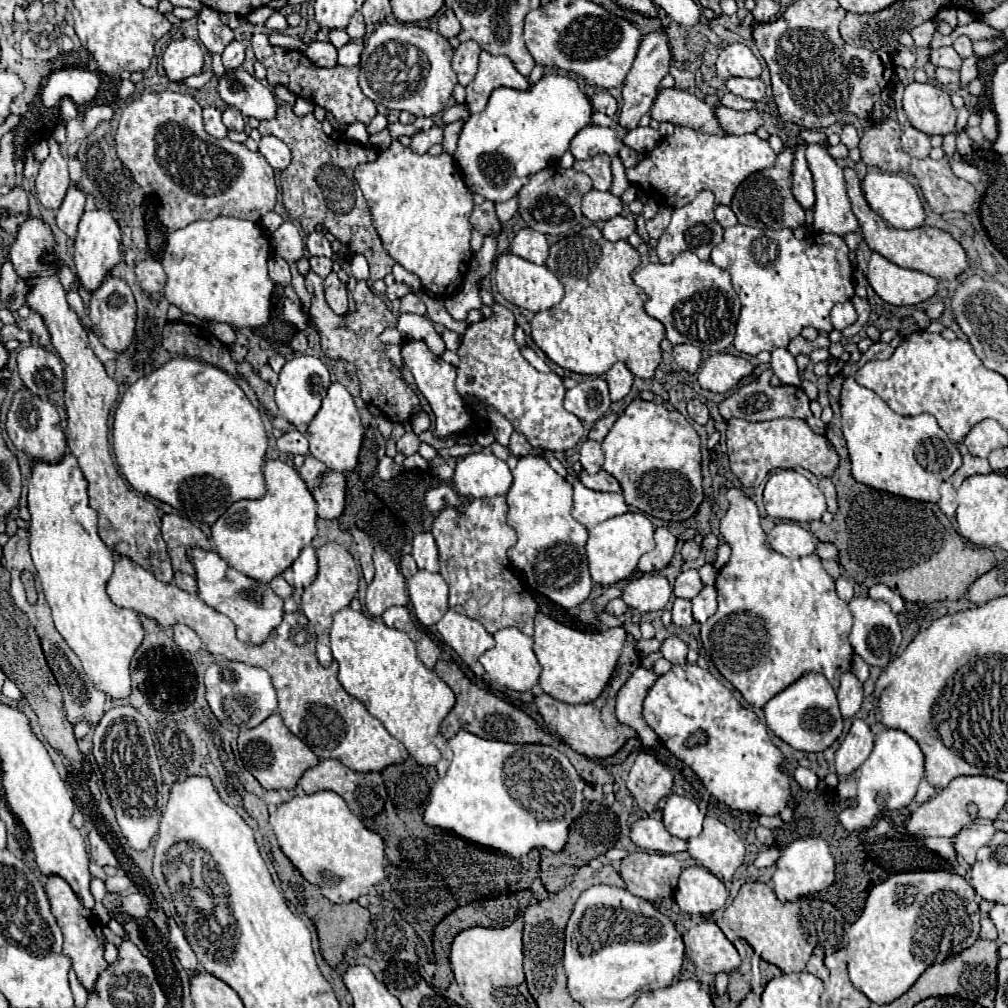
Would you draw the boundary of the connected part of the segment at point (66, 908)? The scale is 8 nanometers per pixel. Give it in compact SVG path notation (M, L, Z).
M48 875L44 889L46 889L46 897L50 901L52 913L64 935L64 955L68 955L72 959L72 969L76 971L76 975L82 981L82 985L86 987L86 991L92 993L98 975L108 967L108 963L104 961L104 935L102 935L102 927L100 927L102 923L90 909L86 909L80 903L80 899L72 891L72 887L62 877Z

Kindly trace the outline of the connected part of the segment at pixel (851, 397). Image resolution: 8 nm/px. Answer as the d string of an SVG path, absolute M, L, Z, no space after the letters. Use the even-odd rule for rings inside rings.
M846 375L838 403L852 461L852 477L858 483L916 501L936 503L940 499L940 483L962 465L962 457L956 443L940 429L934 415L896 415L876 393L858 385L854 375ZM920 463L924 463L924 467Z

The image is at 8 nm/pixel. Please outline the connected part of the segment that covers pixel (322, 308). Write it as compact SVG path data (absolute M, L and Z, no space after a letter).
M310 271L306 275L306 287L312 295L310 313L312 313L314 323L320 329L320 343L322 343L324 355L330 359L342 359L342 361L354 363L356 371L360 373L362 399L366 403L374 405L376 409L380 409L382 415L386 419L390 419L392 423L408 423L412 415L422 411L422 407L420 407L420 401L418 401L416 393L412 391L412 387L402 379L400 369L386 357L386 345L380 341L380 333L384 329L396 327L396 319L388 311L386 303L376 293L370 291L366 281L358 281L358 285L354 289L356 311L350 315L338 317L326 303L322 277L318 277L316 273Z

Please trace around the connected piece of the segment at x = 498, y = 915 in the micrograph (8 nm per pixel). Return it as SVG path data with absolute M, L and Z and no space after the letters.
M502 895L502 897L496 897L496 899L484 899L484 901L476 901L476 903L470 903L470 905L464 905L464 907L458 907L456 911L452 911L448 917L444 917L436 931L434 931L434 953L436 953L436 975L434 975L434 987L438 989L446 989L454 975L452 975L452 967L450 967L450 945L454 941L454 937L464 931L464 929L470 929L470 927L504 927L504 925L510 925L514 919L516 919L516 911L514 907L510 905L508 897Z

